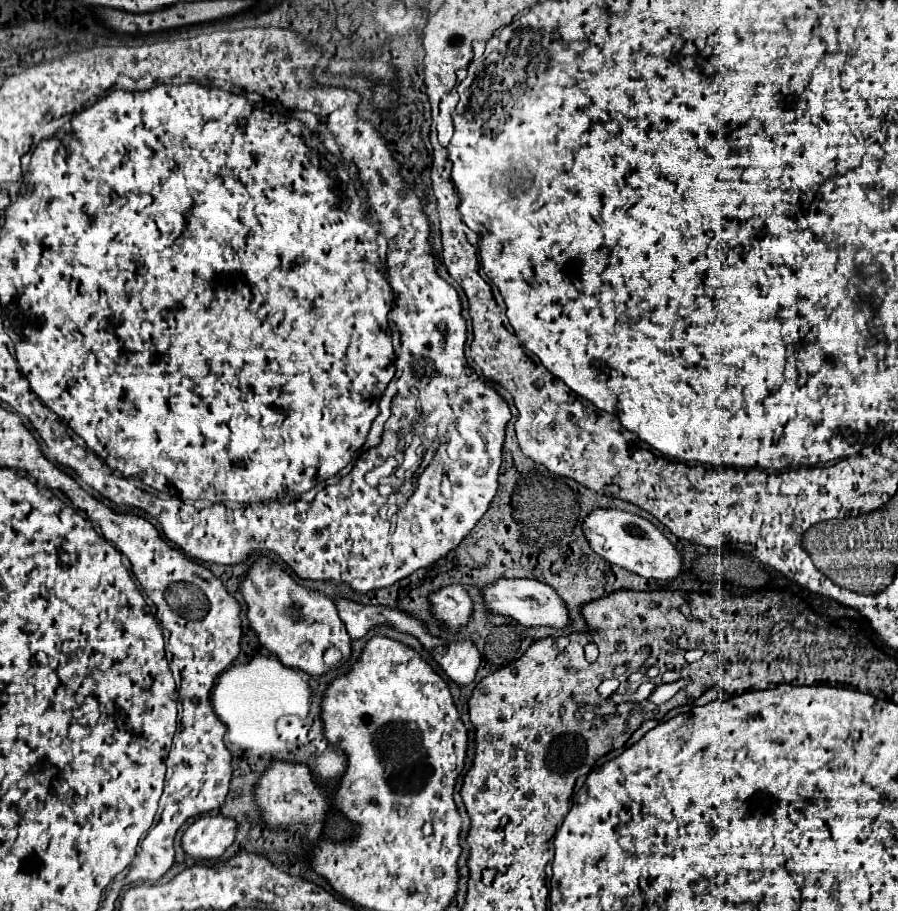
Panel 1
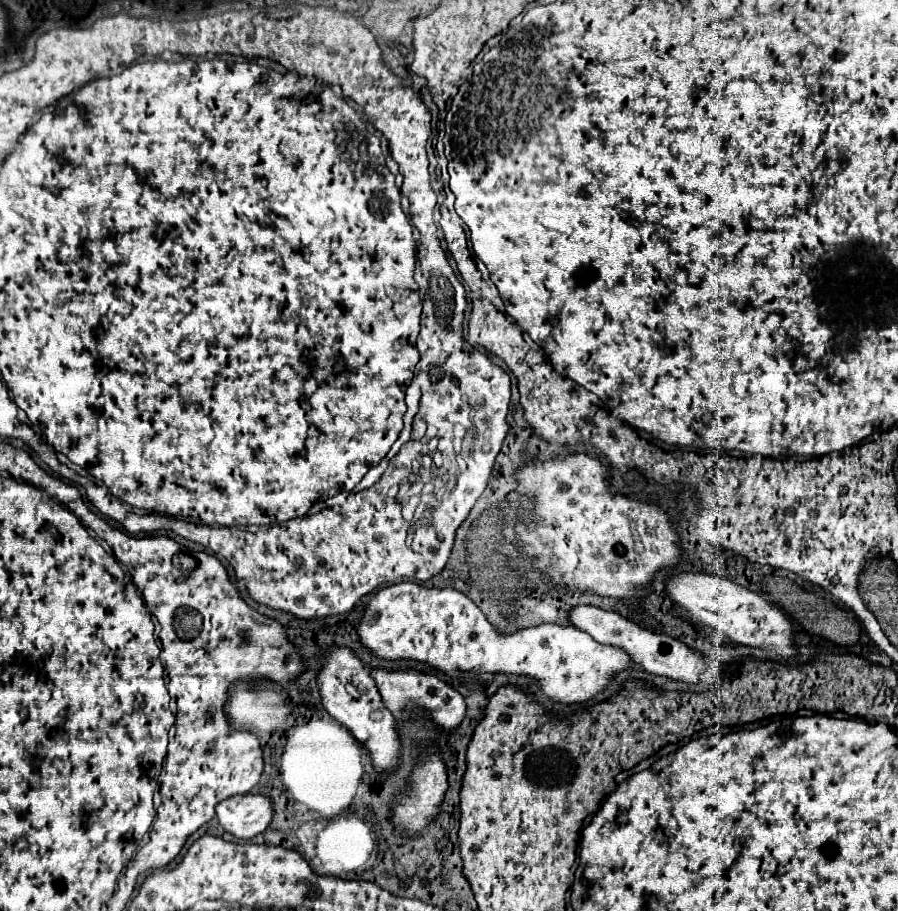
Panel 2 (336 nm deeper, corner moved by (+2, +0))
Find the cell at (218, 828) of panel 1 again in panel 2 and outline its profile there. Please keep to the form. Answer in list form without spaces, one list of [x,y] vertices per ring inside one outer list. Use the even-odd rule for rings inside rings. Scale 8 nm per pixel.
[[[262,794],[232,796],[218,804],[216,816],[226,832],[240,840],[250,840],[270,826],[274,806],[272,800]]]

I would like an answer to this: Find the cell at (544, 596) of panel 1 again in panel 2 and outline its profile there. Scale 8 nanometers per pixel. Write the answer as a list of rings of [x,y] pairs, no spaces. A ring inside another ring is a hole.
[[[576,606],[570,612],[570,622],[572,622],[572,626],[588,632],[596,642],[612,644],[612,646],[626,650],[630,654],[630,658],[650,674],[666,676],[666,678],[688,682],[688,684],[698,684],[702,672],[706,670],[702,652],[692,650],[684,642],[678,642],[666,634],[656,634],[656,632],[644,630],[638,624],[626,620],[624,616],[620,616],[616,612],[606,612],[606,610],[594,608],[594,606]]]

